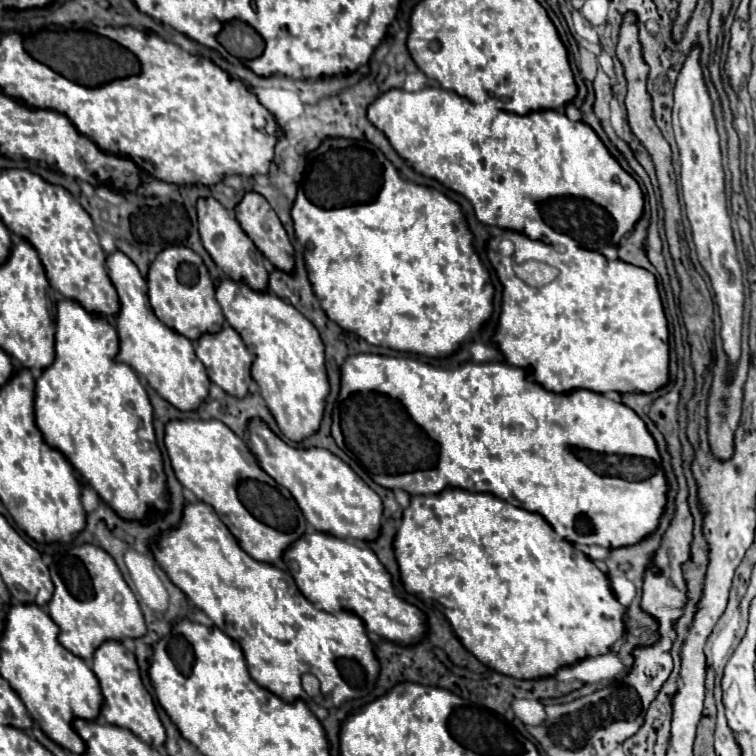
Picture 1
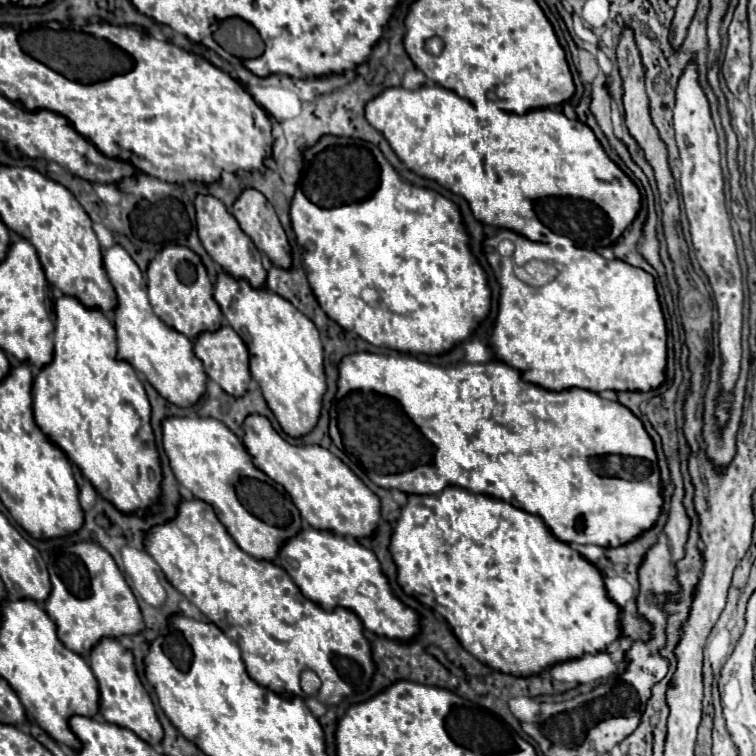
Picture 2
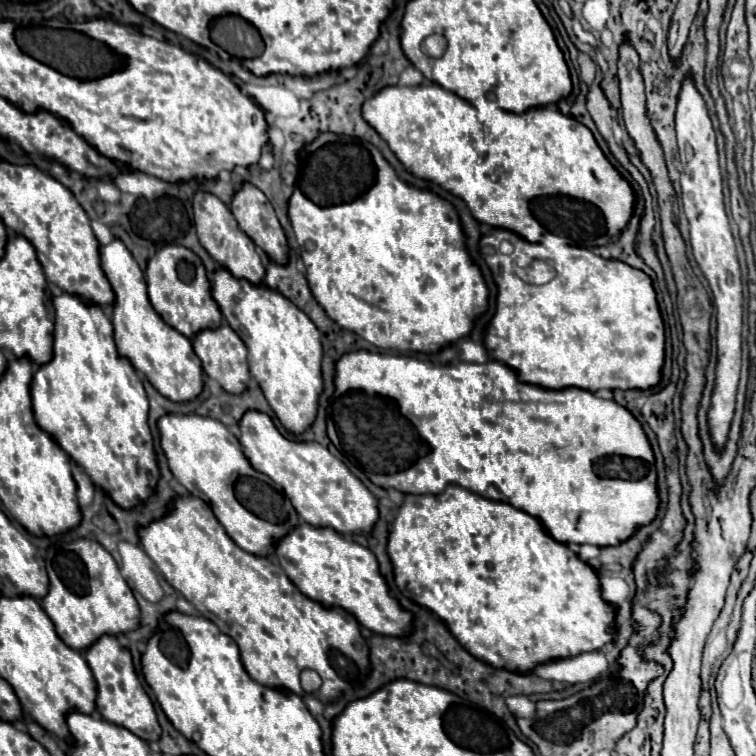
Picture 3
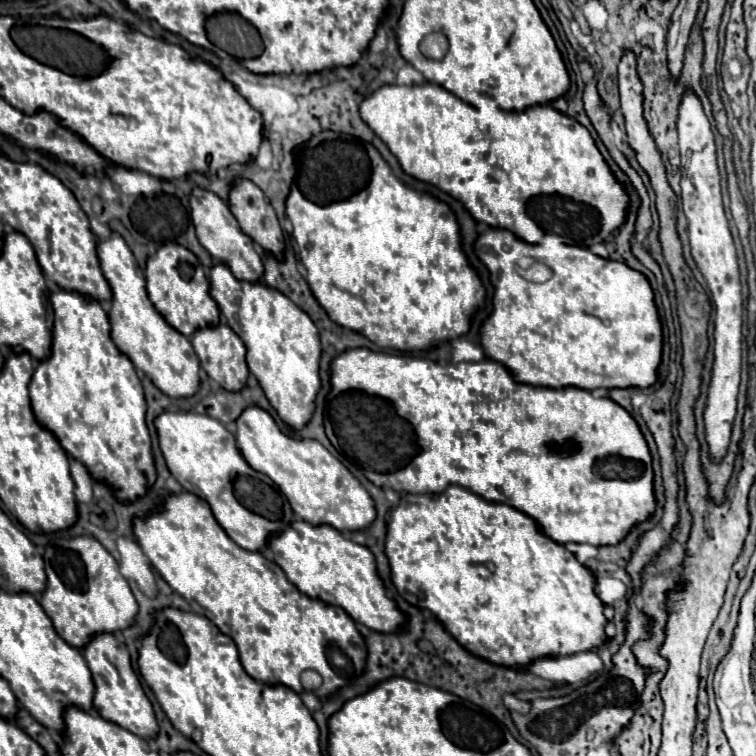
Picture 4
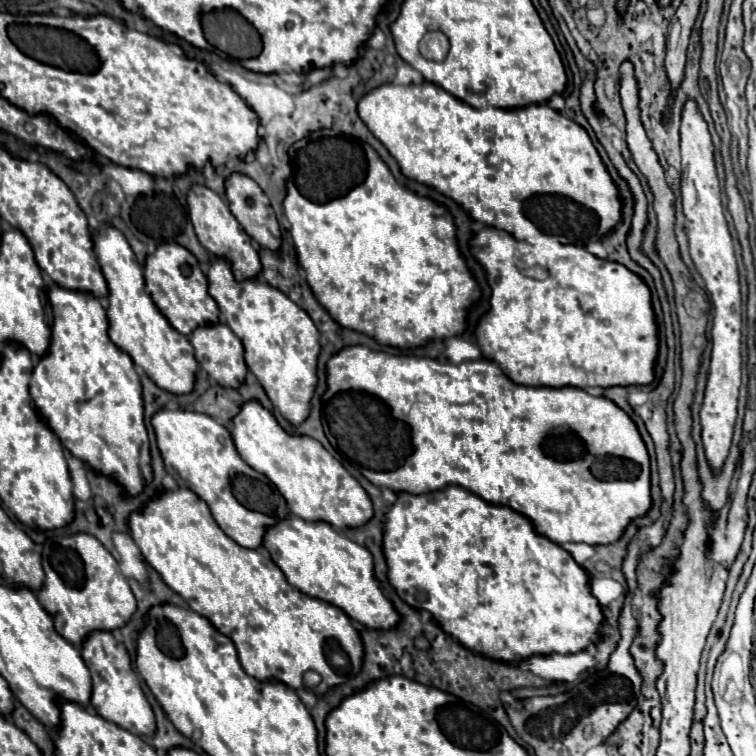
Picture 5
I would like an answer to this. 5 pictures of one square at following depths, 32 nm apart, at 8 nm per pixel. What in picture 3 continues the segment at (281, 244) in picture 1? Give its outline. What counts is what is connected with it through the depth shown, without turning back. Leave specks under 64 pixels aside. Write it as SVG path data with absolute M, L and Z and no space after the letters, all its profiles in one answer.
M244 184L236 192L230 210L240 228L268 254L272 262L288 264L288 242L284 230L268 204L268 198L256 186Z

